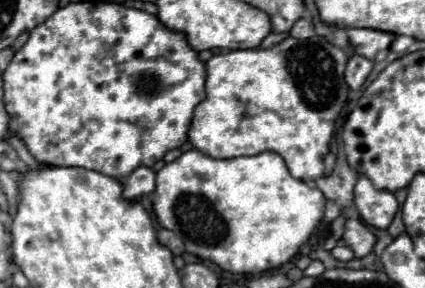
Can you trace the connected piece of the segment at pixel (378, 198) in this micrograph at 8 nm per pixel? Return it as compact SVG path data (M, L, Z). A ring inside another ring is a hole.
M360 177L354 187L354 205L360 213L360 219L376 229L388 229L394 213L398 211L394 193L376 191L366 177Z

